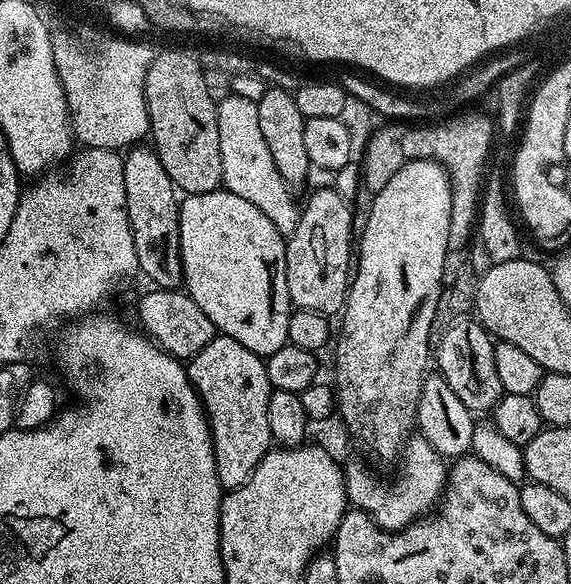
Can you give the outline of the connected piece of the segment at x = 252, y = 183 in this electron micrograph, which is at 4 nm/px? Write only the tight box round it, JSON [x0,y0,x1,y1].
[217,93,301,237]

